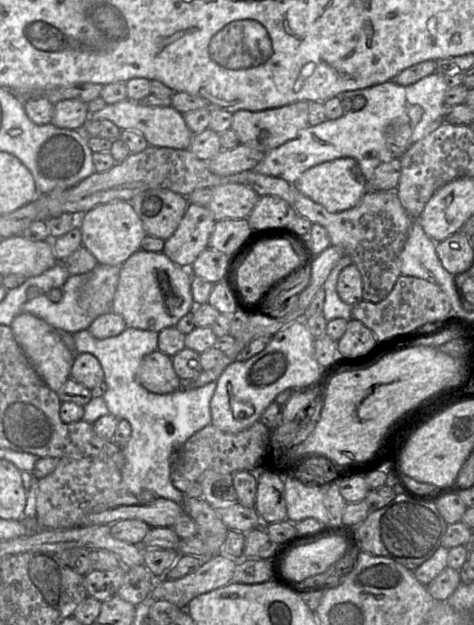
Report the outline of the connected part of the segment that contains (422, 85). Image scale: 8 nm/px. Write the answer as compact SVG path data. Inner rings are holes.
M433 73L408 86L388 81L341 92L336 96L341 101L346 97L363 96L367 100L366 106L359 111L345 113L338 119L309 125L296 138L265 153L253 170L296 184L306 170L316 165L339 158L353 158L358 162L369 188L374 171L380 164L401 158L414 143L444 124L440 123L440 116L448 88L443 75Z

